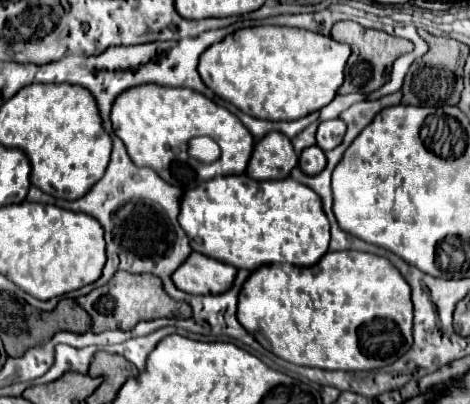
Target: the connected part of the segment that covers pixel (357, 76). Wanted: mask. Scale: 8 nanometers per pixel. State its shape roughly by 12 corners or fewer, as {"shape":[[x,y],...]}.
{"shape":[[335,23],[331,37],[353,51],[345,93],[371,93],[389,79],[411,41]]}

